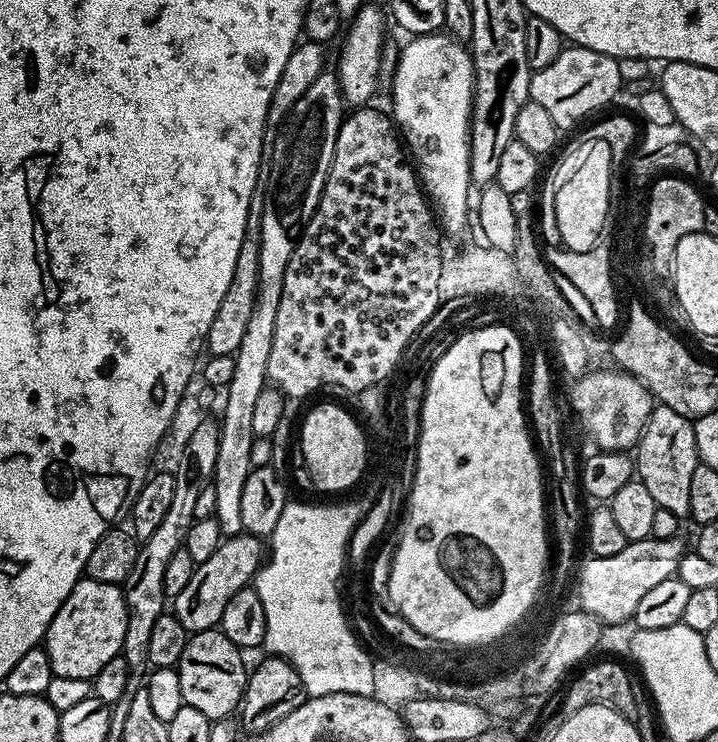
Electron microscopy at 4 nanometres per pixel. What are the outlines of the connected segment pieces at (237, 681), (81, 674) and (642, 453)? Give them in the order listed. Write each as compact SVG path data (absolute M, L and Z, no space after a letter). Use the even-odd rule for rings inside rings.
M216 628L191 633L176 668L178 682L182 682L184 703L194 706L194 710L202 710L202 714L206 714L206 718L213 722L231 717L239 709L244 699L244 687L248 684L249 669L244 668L244 660L240 656L243 656L241 649L236 648L234 642L230 642L230 638L226 638L226 634L222 634Z
M80 579L60 604L58 614L54 614L46 633L46 647L53 673L66 678L91 680L98 670L102 670L102 666L106 666L106 662L110 662L110 658L121 655L126 626L127 602L123 587Z
M663 406L653 407L648 421L640 435L640 442L634 449L634 472L650 490L656 507L670 510L670 514L684 518L690 510L690 481L698 463L696 454L696 425L689 417L678 414L678 410L670 410Z

